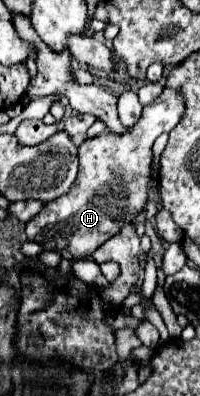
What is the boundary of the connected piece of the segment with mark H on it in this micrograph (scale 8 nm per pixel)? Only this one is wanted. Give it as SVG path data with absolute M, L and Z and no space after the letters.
M165 88L161 96L157 96L151 104L143 108L141 118L137 120L135 126L127 128L123 134L115 132L105 132L95 138L87 138L79 146L79 174L77 180L73 182L71 190L51 202L45 204L45 208L25 226L27 240L37 242L43 246L43 250L67 250L73 258L89 258L101 244L105 244L111 236L121 232L121 228L127 222L133 222L145 208L147 204L147 190L151 182L151 146L161 136L163 132L169 132L177 126L179 118L183 116L183 98L179 92Z

